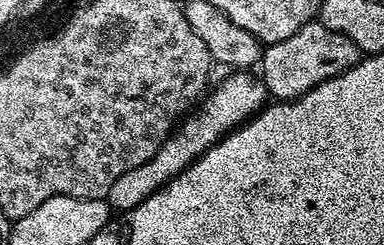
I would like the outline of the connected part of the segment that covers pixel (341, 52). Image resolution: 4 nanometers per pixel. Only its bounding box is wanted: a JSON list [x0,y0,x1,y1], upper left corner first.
[259,19,362,102]

